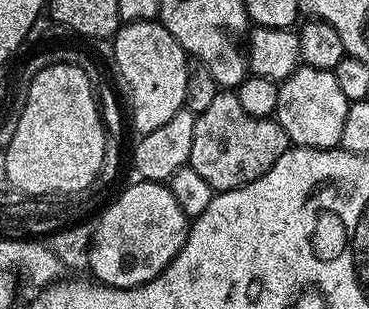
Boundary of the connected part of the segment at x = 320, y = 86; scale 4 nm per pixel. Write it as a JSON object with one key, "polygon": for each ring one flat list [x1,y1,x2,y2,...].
{"polygon":[[300,65,288,79,279,84,277,109,273,118,281,125,281,129,285,129,294,146,329,149,339,147,347,104,345,93,341,93,337,85,334,70]]}

